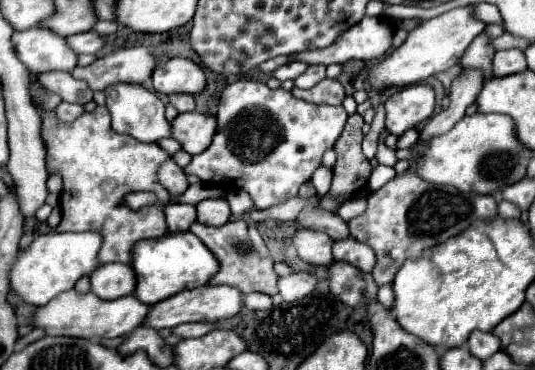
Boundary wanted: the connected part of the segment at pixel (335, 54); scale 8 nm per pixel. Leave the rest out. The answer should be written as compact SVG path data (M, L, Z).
M377 16L377 18L363 18L361 22L357 22L355 26L347 28L331 46L327 48L321 48L321 50L309 50L309 52L299 52L299 54L291 54L291 56L279 56L279 58L271 58L263 64L259 64L259 70L265 72L265 74L273 74L279 66L287 64L287 62L293 62L293 60L301 60L301 62L307 62L307 64L333 64L333 62L339 62L339 64L345 64L345 62L351 62L351 60L375 60L375 58L381 58L389 48L391 48L391 36L393 36L393 22L389 18L383 18L383 16Z

